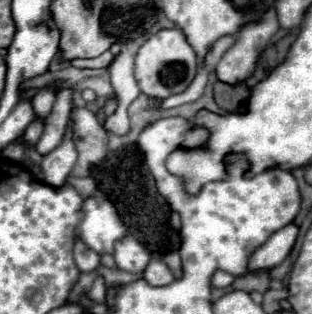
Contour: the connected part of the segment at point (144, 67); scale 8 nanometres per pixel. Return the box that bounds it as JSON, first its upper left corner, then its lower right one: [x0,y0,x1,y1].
[136,29,198,99]

